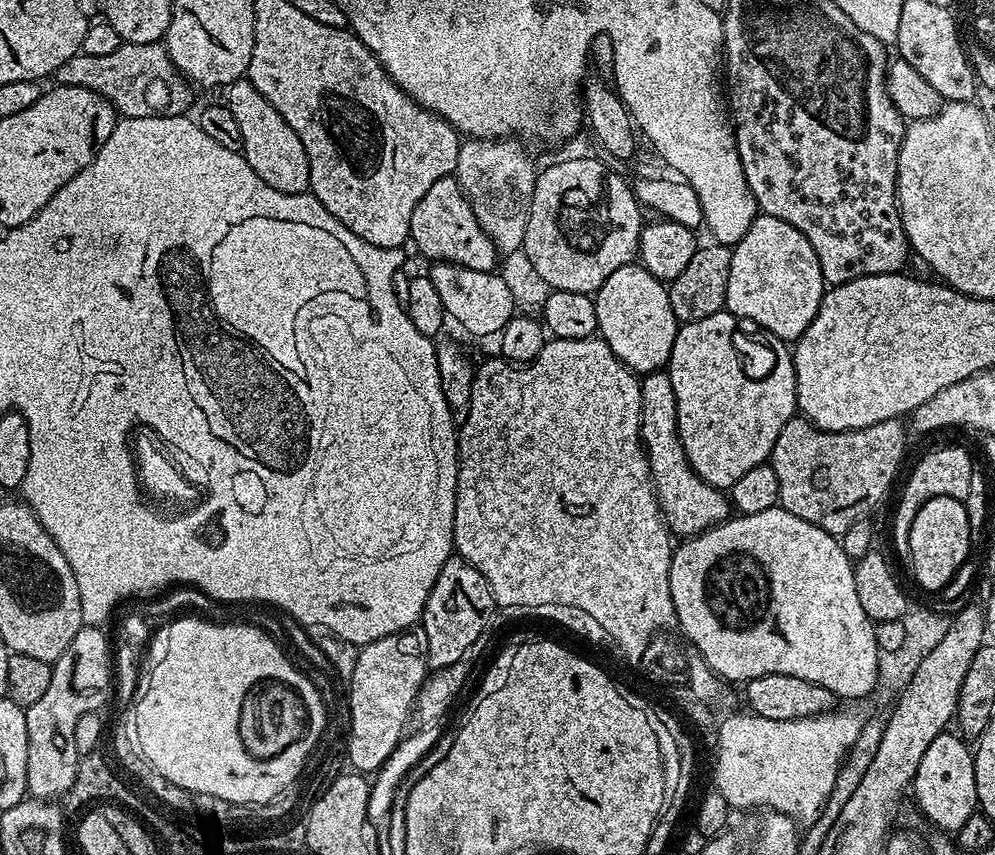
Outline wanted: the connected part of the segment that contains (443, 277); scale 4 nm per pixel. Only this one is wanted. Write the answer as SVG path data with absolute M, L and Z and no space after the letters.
M439 262L433 263L429 268L432 269L427 269L426 275L434 282L434 290L438 290L438 298L442 298L445 313L451 319L453 316L472 336L503 332L517 311L516 296L512 293L511 286L502 277L496 276L495 271L470 270L466 266Z

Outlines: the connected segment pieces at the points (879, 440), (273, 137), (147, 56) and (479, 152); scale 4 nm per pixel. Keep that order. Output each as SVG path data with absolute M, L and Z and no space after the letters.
M803 418L786 422L786 426L782 426L782 434L778 434L778 442L774 442L770 457L774 474L778 474L779 507L790 514L798 514L798 518L806 518L806 522L826 530L832 536L844 536L854 522L873 515L871 512L883 502L888 487L895 482L900 459L904 456L902 425L900 420L887 420L849 432L822 432Z
M241 78L227 85L226 103L230 114L238 122L242 133L242 155L250 162L250 170L266 182L266 186L274 186L274 190L282 190L282 194L298 194L309 191L310 162L306 158L306 146L302 146L302 138L290 130L290 125L258 90L246 78Z
M121 43L114 54L95 55L80 52L70 62L62 62L54 74L56 84L82 86L94 90L112 103L124 118L150 118L151 116L182 116L192 104L193 85L176 68L176 63L164 49L163 43Z
M468 138L458 150L456 181L474 210L474 218L494 242L497 253L519 253L523 246L530 202L538 173L538 165L528 157L525 145L516 138L478 140Z

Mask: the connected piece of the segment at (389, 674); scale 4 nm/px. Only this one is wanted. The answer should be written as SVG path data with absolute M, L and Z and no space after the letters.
M422 626L386 634L386 638L378 638L360 648L354 674L346 684L346 713L352 720L346 760L356 767L353 769L357 773L375 774L390 758L409 727L416 695L429 671L426 630Z

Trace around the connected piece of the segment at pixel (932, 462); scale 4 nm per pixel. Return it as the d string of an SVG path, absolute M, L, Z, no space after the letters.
M936 448L933 452L928 452L912 468L912 473L908 476L908 481L904 484L904 489L898 493L898 500L904 503L904 508L895 505L900 512L900 520L894 516L890 520L890 540L895 543L900 540L900 548L895 552L897 557L910 556L910 526L914 522L914 514L930 498L945 496L955 500L965 501L967 491L970 490L970 478L974 469L972 456L964 448Z

